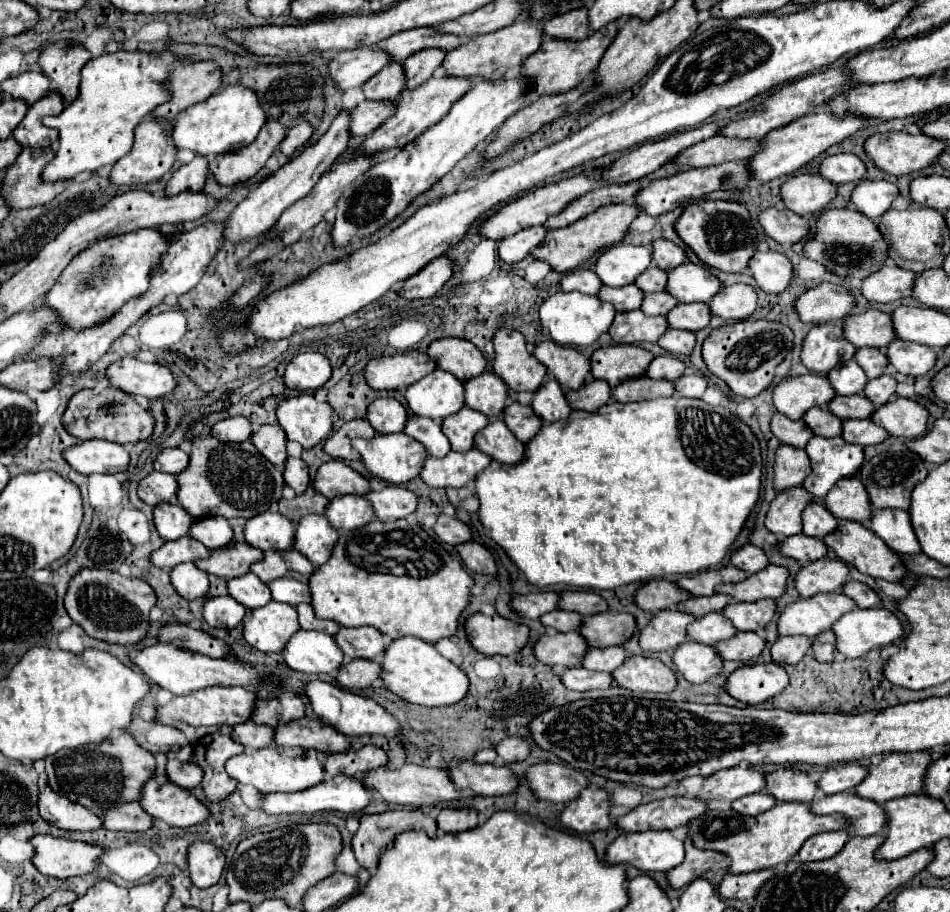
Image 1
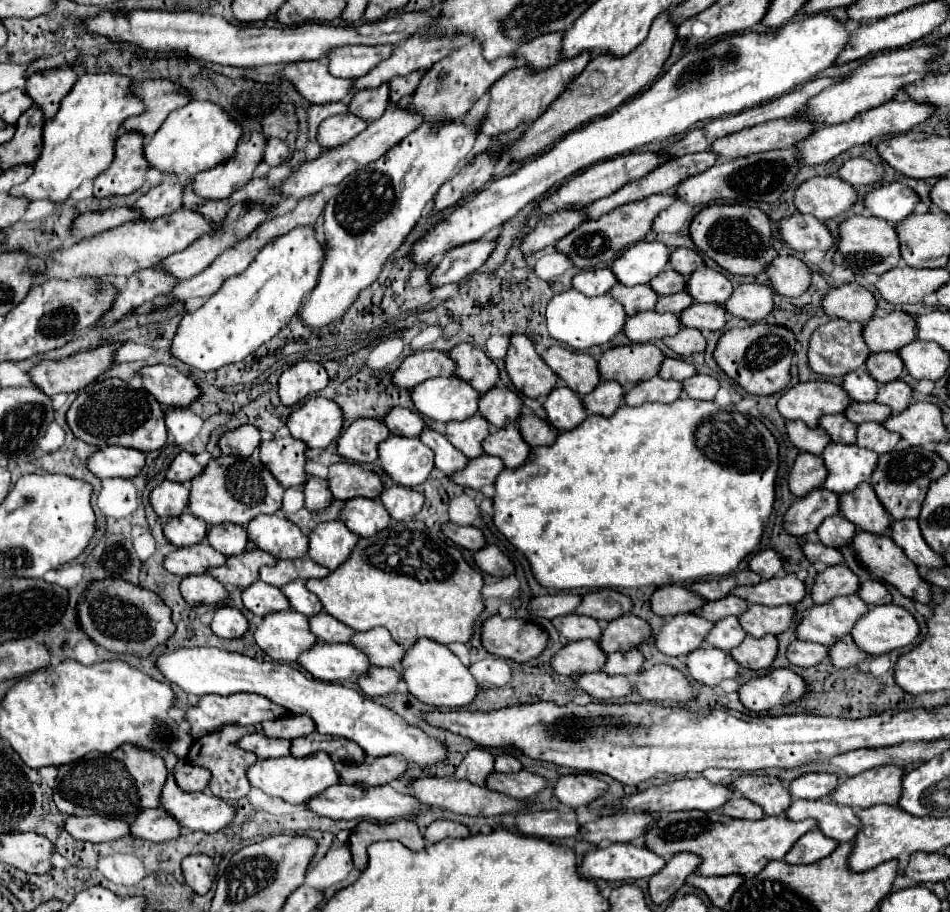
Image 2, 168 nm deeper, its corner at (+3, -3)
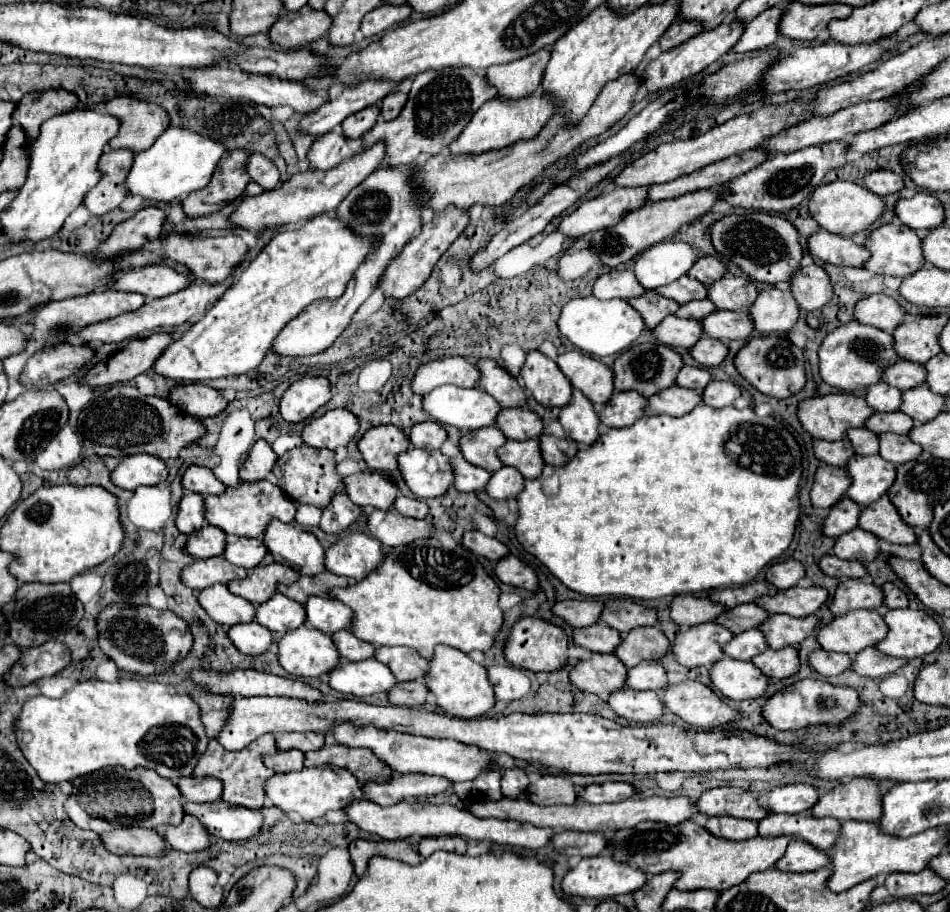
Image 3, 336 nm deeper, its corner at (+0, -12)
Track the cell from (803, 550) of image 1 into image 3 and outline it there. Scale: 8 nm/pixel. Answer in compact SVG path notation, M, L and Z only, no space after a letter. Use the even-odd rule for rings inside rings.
M828 554L828 556L822 556L820 558L820 570L828 576L834 576L834 578L866 578L866 568L860 564L860 562L850 562L850 560L842 560L842 558L836 558L834 554Z

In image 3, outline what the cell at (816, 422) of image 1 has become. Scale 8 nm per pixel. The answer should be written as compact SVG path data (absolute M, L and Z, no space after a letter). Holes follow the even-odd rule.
M866 428L846 430L846 438L852 442L856 454L878 454L878 436Z

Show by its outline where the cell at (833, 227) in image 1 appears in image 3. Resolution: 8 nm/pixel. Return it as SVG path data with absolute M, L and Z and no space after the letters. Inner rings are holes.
M900 222L872 230L864 248L870 252L870 258L864 262L864 270L872 274L904 278L924 264L920 238Z

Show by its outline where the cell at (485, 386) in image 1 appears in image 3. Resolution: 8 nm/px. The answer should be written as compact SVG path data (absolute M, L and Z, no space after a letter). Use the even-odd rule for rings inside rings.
M526 406L520 408L502 408L496 418L496 426L510 440L528 440L542 434L542 420L536 412Z

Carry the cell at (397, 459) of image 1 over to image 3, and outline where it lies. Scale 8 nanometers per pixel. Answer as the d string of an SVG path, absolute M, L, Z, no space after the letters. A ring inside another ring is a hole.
M408 448L398 454L398 470L418 498L442 496L452 486L452 468L440 450Z

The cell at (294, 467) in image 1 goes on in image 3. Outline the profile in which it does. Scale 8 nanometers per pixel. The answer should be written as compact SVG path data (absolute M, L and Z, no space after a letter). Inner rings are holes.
M338 492L332 496L330 504L322 510L322 518L320 518L320 528L328 534L338 534L342 530L346 530L358 516L362 514L362 508L354 506L344 492Z

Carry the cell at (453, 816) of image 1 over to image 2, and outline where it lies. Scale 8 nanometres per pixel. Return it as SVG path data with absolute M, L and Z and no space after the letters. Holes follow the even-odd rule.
M433 821L425 833L423 833L425 841L427 843L437 843L441 839L447 839L447 837L459 837L459 839L465 839L469 837L469 829L461 823L455 823L455 821Z

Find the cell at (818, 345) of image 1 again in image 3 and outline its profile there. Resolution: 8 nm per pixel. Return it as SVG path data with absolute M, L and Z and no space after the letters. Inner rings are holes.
M858 322L838 326L836 330L828 332L820 344L818 358L822 380L842 392L864 390L866 386L880 382L880 374L884 372L884 368L898 360L892 350L892 334Z

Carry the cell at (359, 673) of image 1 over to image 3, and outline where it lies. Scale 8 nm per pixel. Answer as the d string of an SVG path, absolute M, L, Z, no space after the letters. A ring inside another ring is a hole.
M396 682L390 690L388 690L388 700L394 706L410 706L416 708L420 704L426 702L426 694L428 688L422 682Z

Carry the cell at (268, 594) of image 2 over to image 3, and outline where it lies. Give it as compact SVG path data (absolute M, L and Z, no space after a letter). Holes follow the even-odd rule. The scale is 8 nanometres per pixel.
M278 592L268 602L256 608L256 622L266 626L276 636L282 636L288 630L298 628L300 624L304 624L304 620L304 606L294 600L288 600L284 594Z

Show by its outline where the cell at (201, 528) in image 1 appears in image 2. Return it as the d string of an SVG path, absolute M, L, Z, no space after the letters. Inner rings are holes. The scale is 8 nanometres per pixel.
M217 525L217 527L211 527L207 541L219 553L233 557L245 551L249 539L247 539L245 529L239 525Z

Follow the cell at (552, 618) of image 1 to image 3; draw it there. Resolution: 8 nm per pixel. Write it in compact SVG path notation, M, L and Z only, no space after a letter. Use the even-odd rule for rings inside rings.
M596 622L588 628L574 628L572 632L574 644L592 650L592 648L616 648L622 640L622 636L612 630L610 626L606 626L604 622Z

